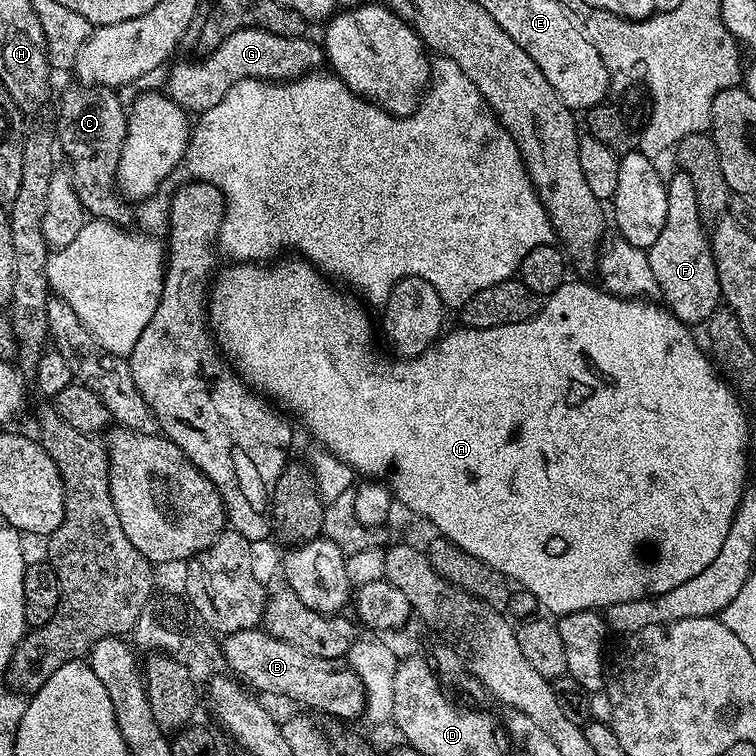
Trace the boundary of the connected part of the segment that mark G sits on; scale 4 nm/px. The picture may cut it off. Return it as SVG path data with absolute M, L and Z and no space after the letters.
M243 28L227 36L201 60L171 65L166 76L166 92L179 108L189 114L199 114L218 106L222 98L240 80L271 80L291 82L297 76L319 69L325 63L323 47L307 35L279 36L264 28Z

